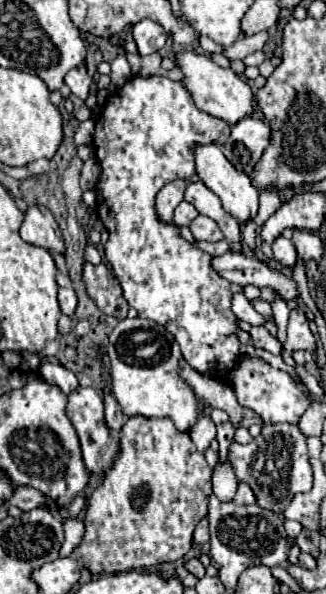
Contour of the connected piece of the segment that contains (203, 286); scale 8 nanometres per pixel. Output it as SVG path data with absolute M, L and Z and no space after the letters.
M131 76L109 96L95 122L93 134L95 156L101 166L101 176L95 190L97 214L109 232L109 240L103 244L105 258L123 288L127 304L139 312L139 318L163 324L179 342L185 362L205 378L227 372L227 368L239 360L239 320L231 312L231 284L211 268L211 254L183 240L175 224L159 220L155 212L155 196L167 182L191 178L195 174L195 156L191 156L191 148L195 148L195 144L211 144L211 140L215 140L215 144L225 144L229 134L229 124L199 112L191 100L191 92L187 92L181 82L173 82L165 76Z

